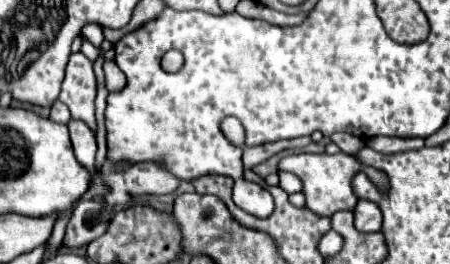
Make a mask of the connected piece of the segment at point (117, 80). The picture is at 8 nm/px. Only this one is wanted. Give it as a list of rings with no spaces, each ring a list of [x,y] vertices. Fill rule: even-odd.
[[[105,70],[105,78],[109,92],[117,92],[125,86],[125,74],[121,70]]]

